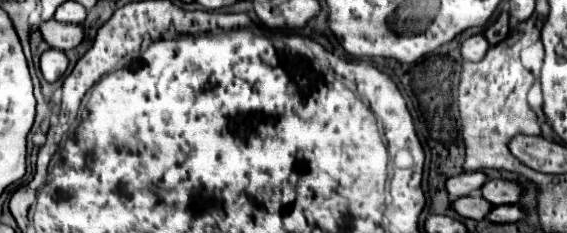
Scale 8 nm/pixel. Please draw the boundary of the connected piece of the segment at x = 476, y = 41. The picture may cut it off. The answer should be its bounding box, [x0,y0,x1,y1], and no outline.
[462,34,490,62]

